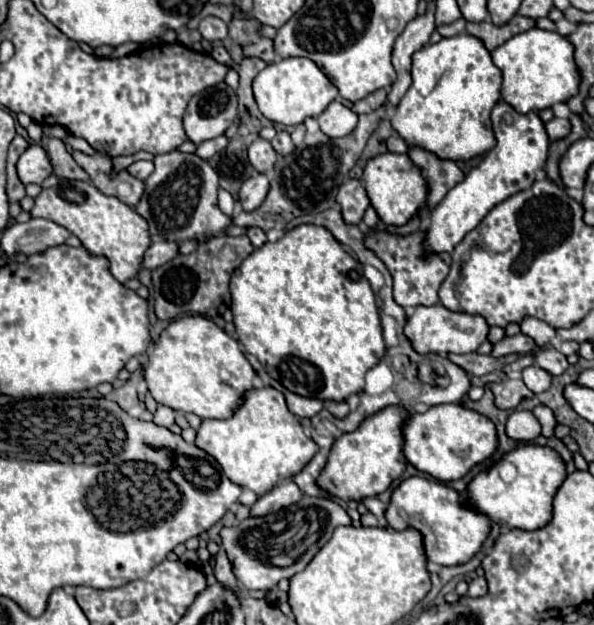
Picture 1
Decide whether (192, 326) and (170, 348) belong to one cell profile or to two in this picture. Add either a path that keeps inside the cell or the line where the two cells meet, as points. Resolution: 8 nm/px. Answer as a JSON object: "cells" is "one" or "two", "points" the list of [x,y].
{"cells":"one","points":[[189,345]]}

